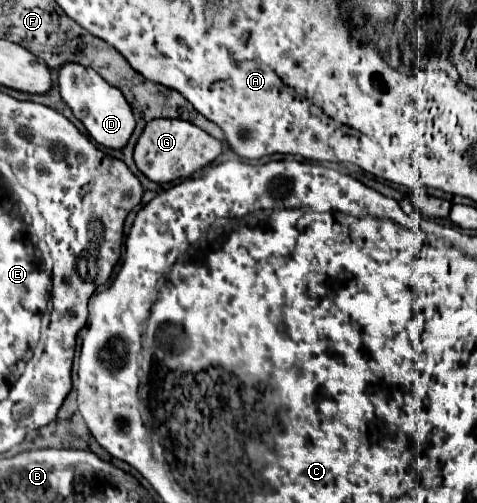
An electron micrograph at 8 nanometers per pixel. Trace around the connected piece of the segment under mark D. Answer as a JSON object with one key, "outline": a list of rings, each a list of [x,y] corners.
{"outline":[[[70,63],[60,67],[60,71],[58,71],[58,89],[60,89],[64,103],[84,123],[84,127],[88,129],[88,135],[96,143],[100,143],[108,149],[126,147],[126,143],[130,141],[130,137],[134,133],[136,123],[134,123],[130,105],[126,103],[120,89],[108,85],[98,73],[94,73],[94,69],[86,69],[82,65],[70,65]]]}

